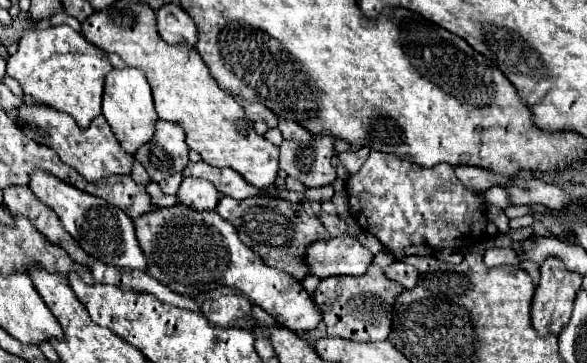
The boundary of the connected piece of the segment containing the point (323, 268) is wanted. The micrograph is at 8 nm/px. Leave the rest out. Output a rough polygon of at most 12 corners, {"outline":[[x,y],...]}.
{"outline":[[354,236],[310,244],[310,274],[362,276],[374,254]]}

